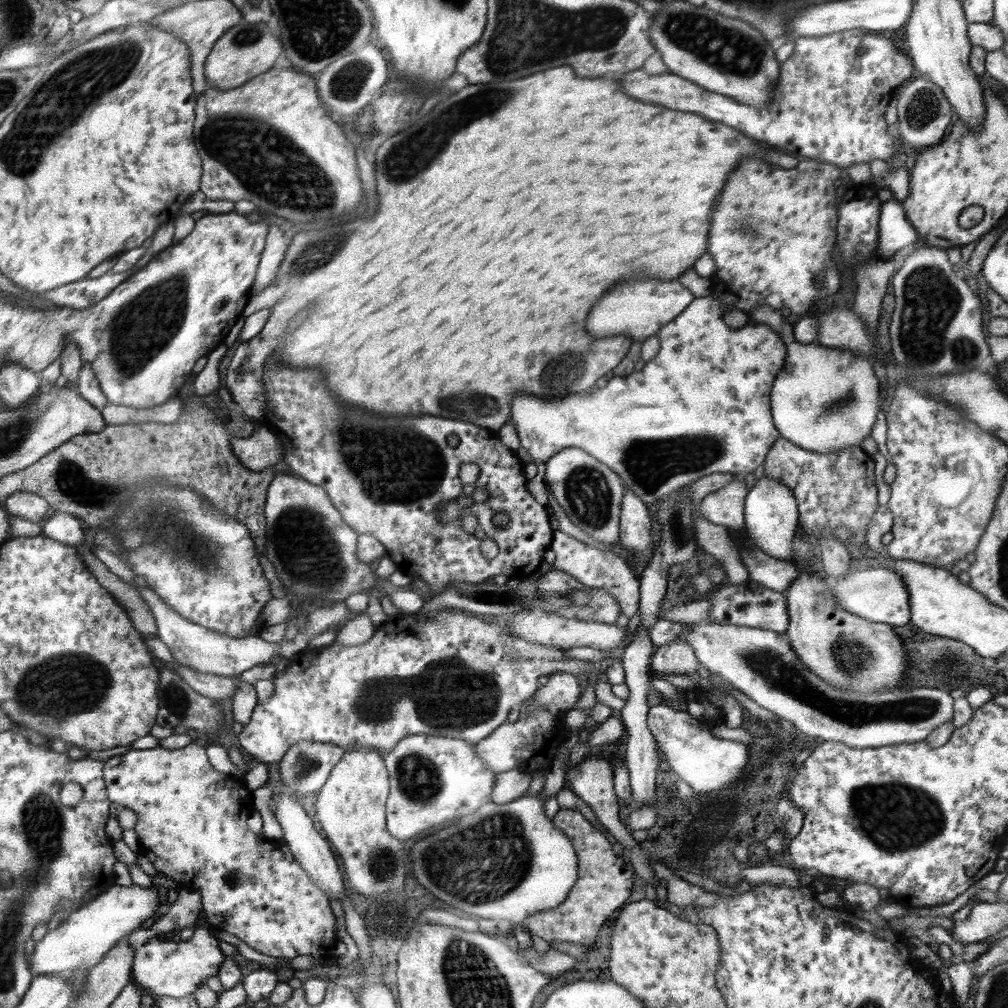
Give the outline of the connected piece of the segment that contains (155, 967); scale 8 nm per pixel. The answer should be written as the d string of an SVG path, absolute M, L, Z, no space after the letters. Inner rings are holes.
M204 911L199 919L202 920L194 928L194 934L188 941L162 941L159 937L154 937L134 951L131 981L142 992L148 992L155 998L182 998L194 994L200 984L204 984L205 980L219 972L226 956L218 947L219 940L208 929Z

